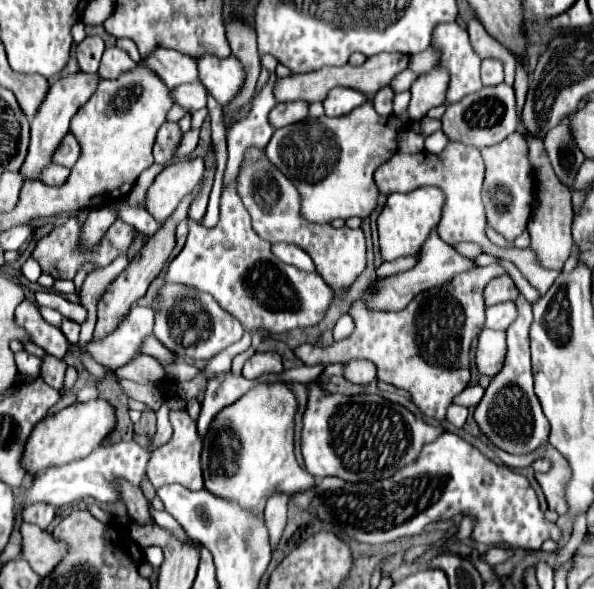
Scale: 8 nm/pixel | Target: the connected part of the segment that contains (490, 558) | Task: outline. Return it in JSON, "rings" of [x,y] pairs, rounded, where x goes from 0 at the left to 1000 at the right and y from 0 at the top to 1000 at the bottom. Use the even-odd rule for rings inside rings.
{"rings":[[[828,927],[828,930],[822,930],[815,941],[808,941],[808,951],[815,951],[818,958],[825,958],[825,961],[835,961],[835,958],[842,958],[842,954],[848,954],[852,947],[859,947],[862,944],[862,937],[859,934],[848,934],[848,930],[838,930],[838,927]]]}

